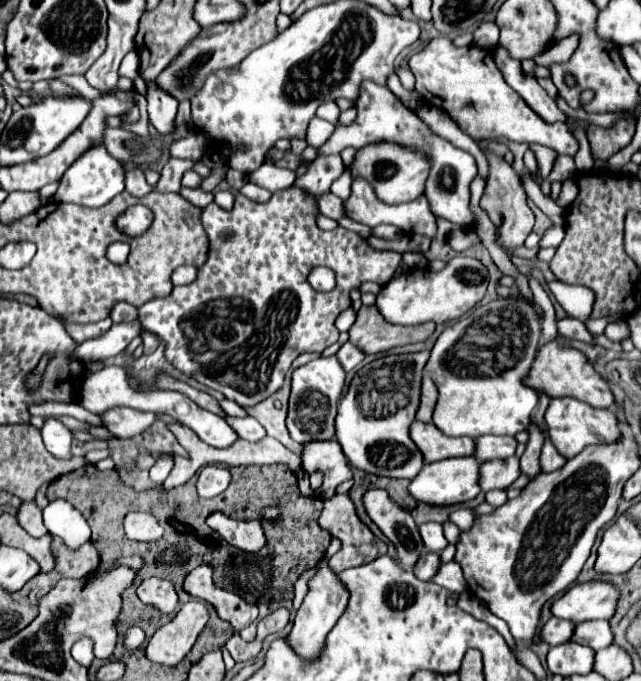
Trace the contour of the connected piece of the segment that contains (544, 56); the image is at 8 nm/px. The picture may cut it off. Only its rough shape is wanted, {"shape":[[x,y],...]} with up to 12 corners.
{"shape":[[577,35],[563,37],[537,53],[537,65],[565,63],[579,45]]}

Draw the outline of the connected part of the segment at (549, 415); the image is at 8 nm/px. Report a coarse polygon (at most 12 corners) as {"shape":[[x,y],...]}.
{"shape":[[553,399],[545,423],[567,459],[621,439],[611,409]]}

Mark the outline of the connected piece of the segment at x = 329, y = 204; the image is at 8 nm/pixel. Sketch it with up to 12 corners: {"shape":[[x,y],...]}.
{"shape":[[333,193],[319,197],[319,211],[335,221],[345,217],[343,201]]}

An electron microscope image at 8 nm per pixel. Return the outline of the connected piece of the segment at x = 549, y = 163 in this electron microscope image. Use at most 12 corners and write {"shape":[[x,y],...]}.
{"shape":[[531,145],[541,169],[541,177],[549,177],[557,153],[543,145]]}

